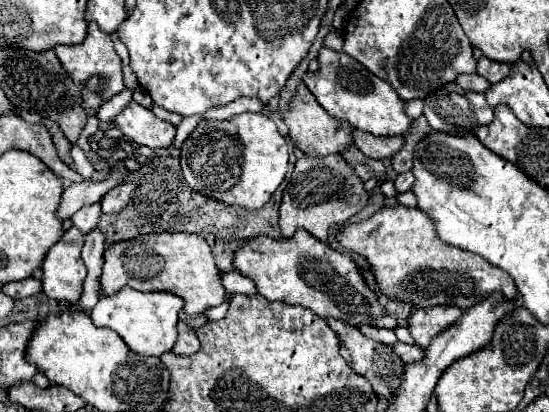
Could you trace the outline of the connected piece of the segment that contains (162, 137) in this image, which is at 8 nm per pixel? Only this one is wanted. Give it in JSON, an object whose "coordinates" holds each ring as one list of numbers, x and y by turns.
{"coordinates":[[131,102,115,118,117,126,125,136,129,136,139,146,149,148,169,148,175,138,175,126,159,120,149,108,143,108,137,102]]}

